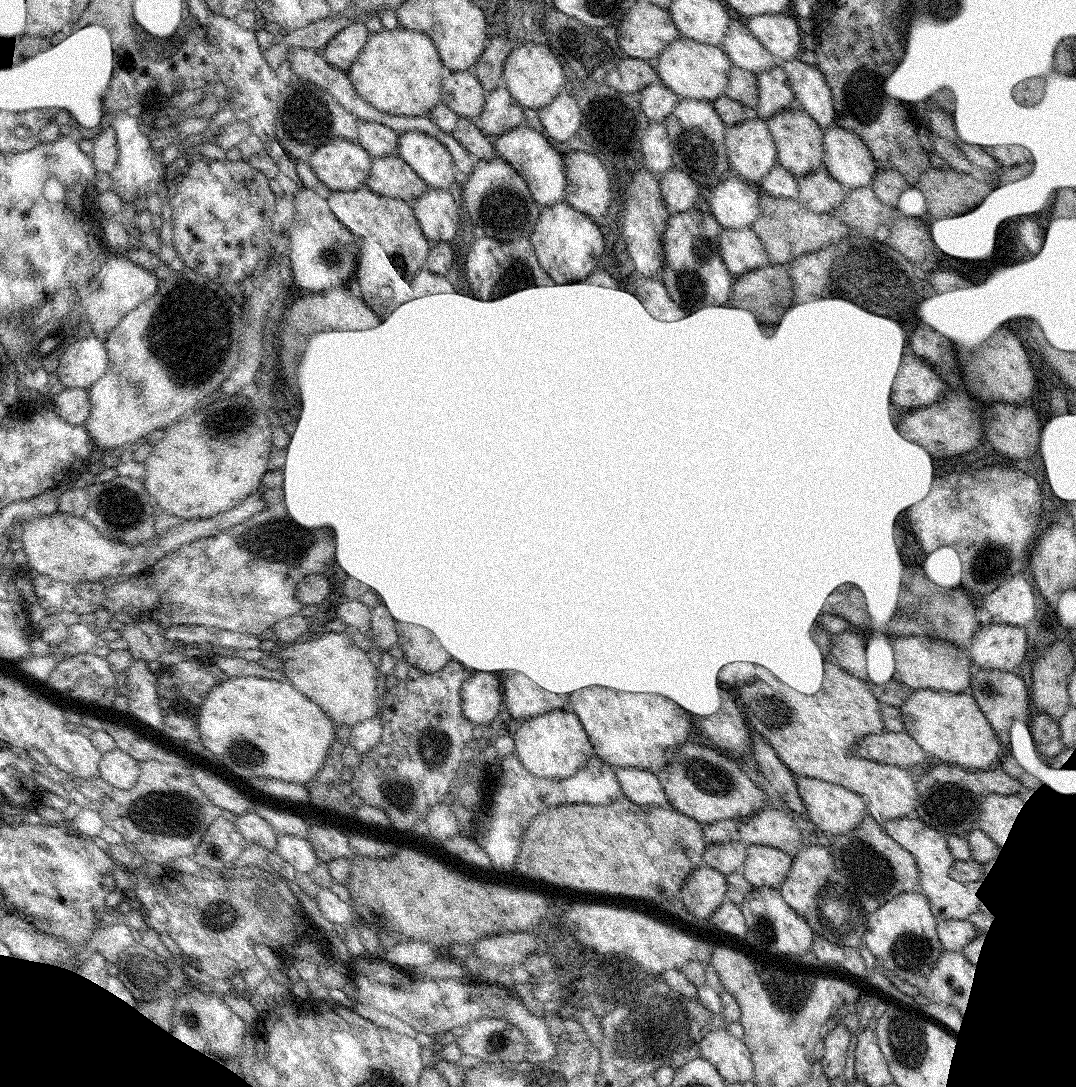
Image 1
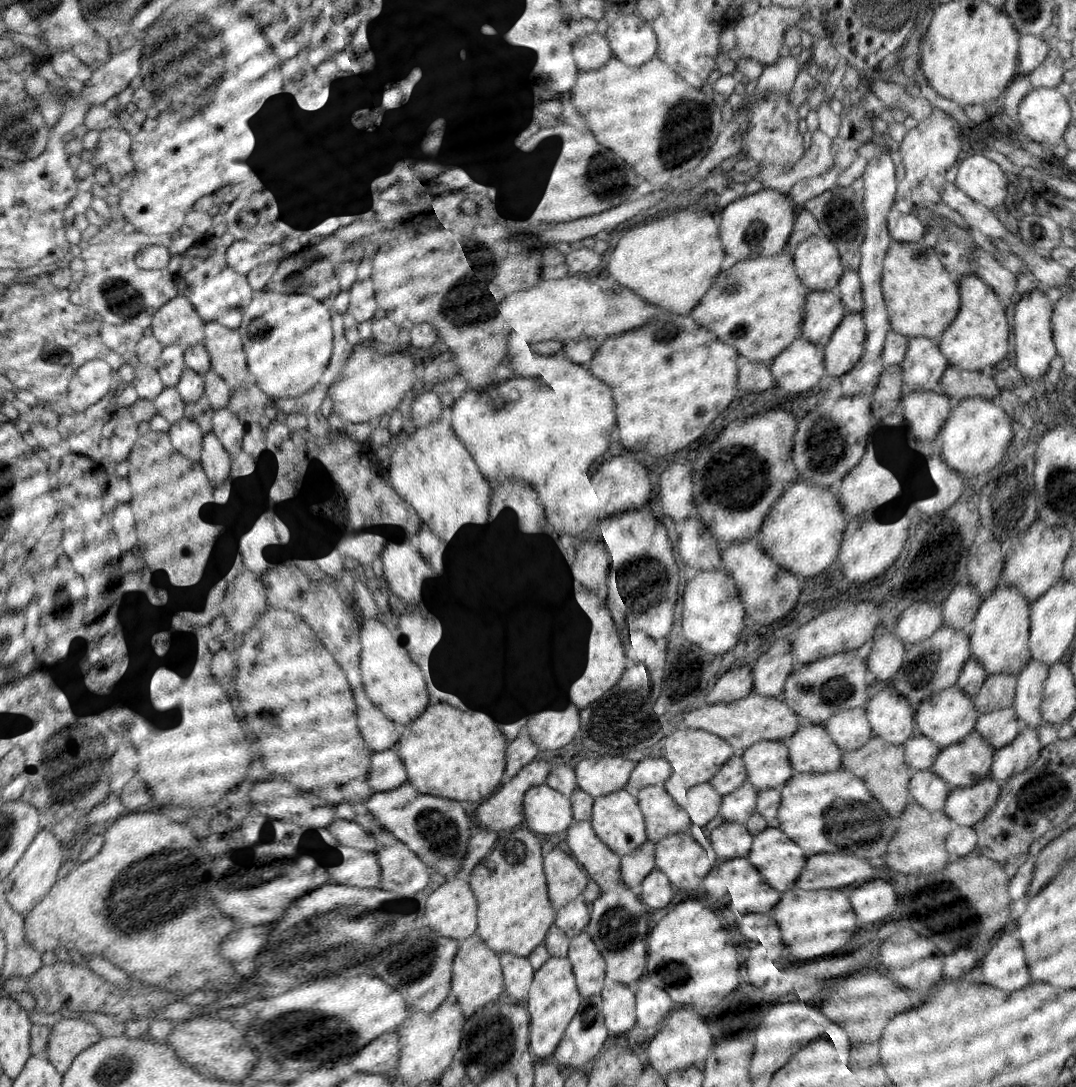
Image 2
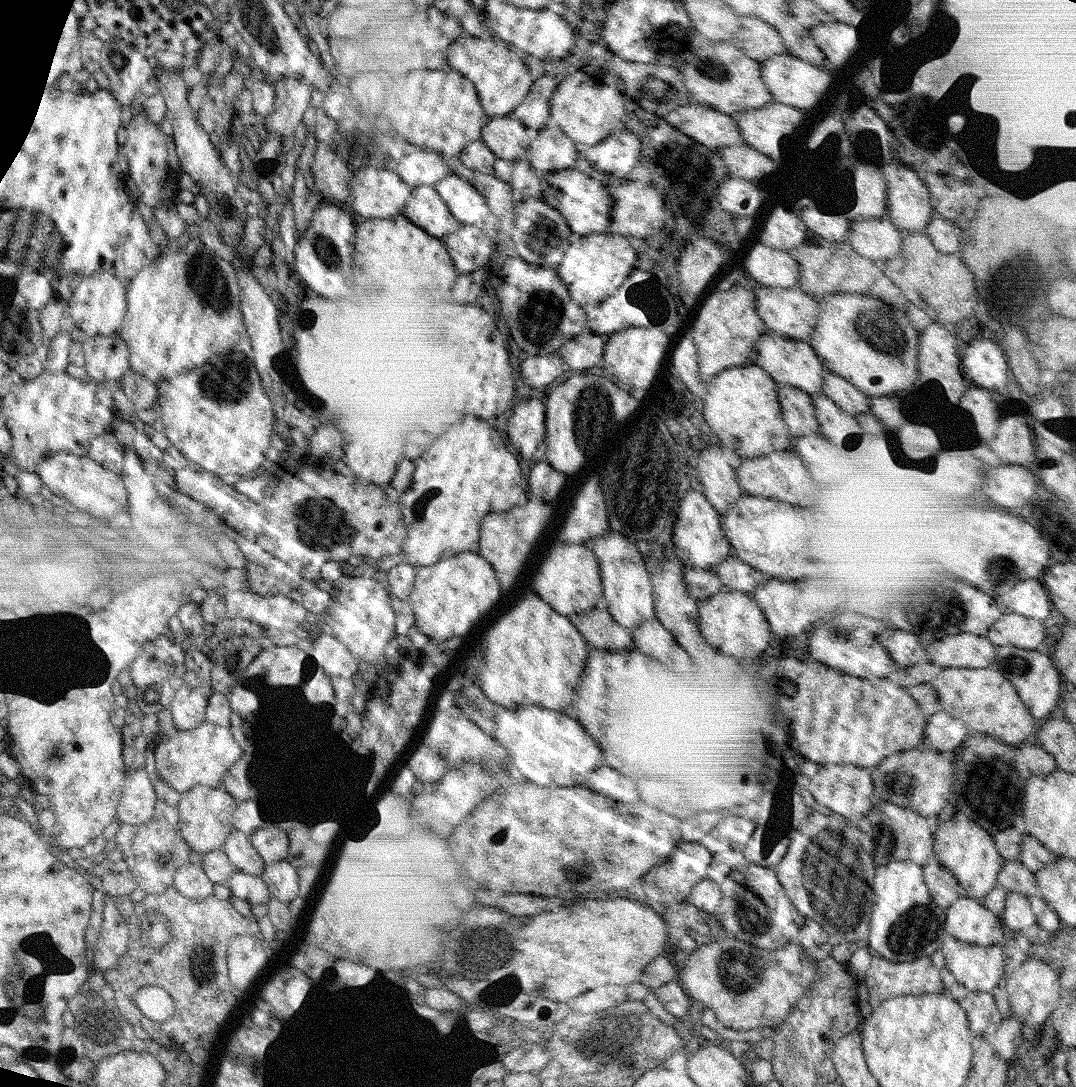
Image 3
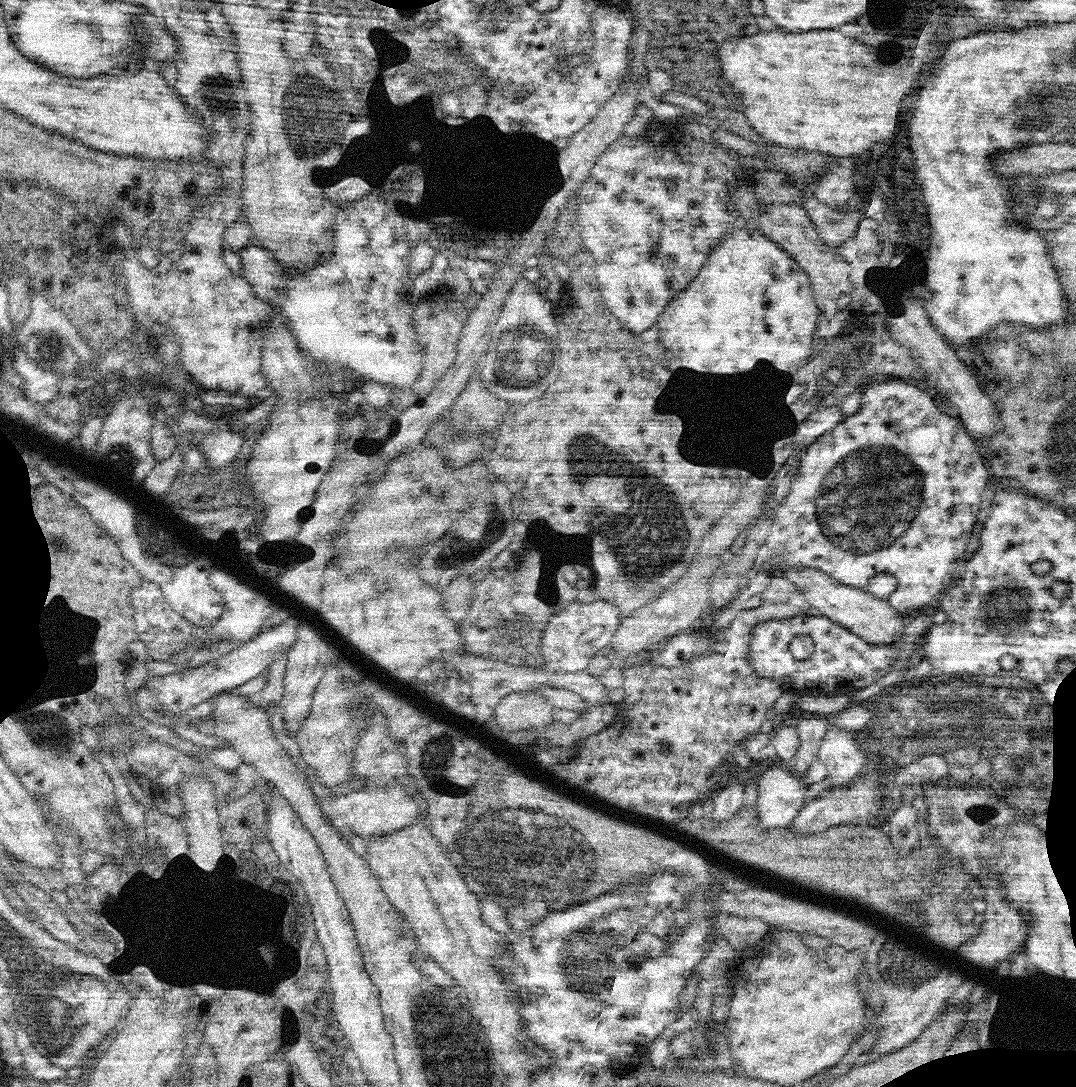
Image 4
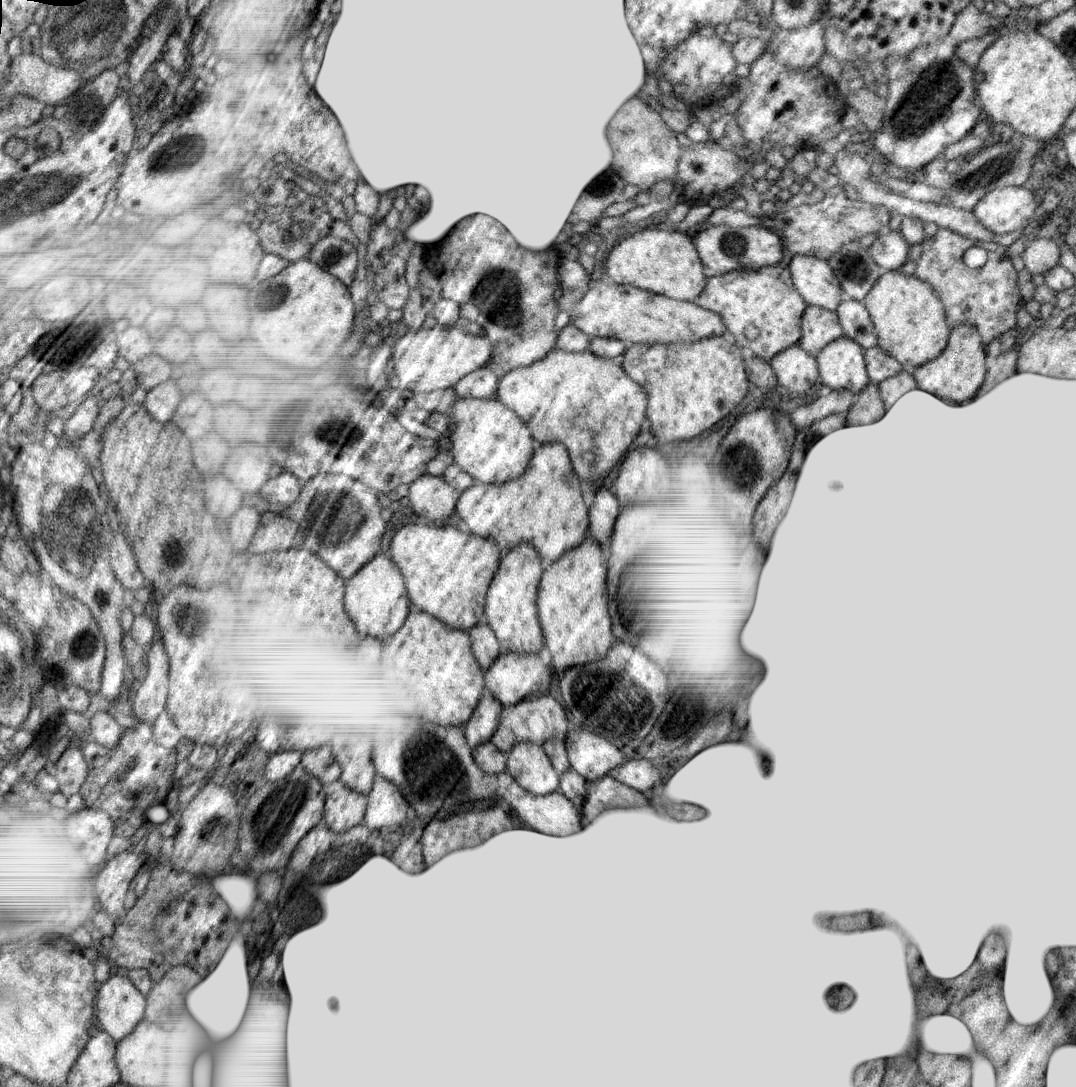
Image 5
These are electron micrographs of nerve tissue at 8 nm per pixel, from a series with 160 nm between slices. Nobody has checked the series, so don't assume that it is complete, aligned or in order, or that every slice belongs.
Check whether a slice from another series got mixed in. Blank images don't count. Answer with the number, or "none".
4

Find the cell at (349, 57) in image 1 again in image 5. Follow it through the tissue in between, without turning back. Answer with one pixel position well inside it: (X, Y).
(888, 251)

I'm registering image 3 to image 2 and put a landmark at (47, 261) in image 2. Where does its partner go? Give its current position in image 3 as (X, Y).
(93, 906)

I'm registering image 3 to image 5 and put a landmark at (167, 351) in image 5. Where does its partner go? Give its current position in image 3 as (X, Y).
(259, 853)

